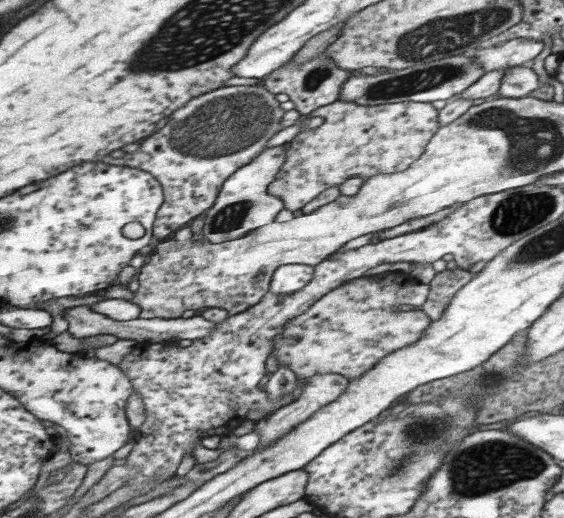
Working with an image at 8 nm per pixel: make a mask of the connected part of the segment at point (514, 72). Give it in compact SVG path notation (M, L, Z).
M529 65L517 66L504 73L499 94L502 95L502 98L518 99L528 96L531 91L538 89L541 84L538 75L534 73Z

